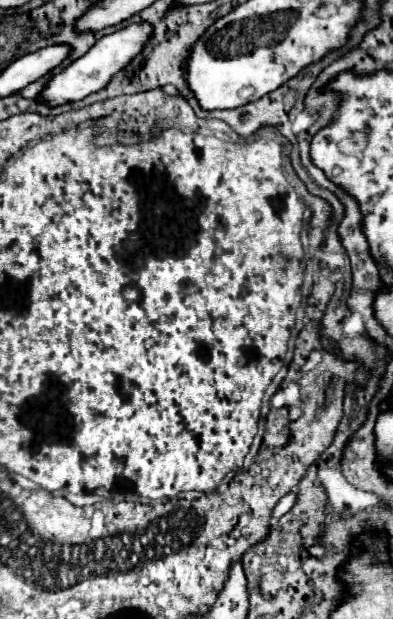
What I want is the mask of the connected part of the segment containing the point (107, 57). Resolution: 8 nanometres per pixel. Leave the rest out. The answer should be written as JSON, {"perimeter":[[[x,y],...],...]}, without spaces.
{"perimeter":[[[128,25],[128,29],[120,29],[112,35],[104,35],[96,45],[90,47],[90,51],[86,55],[82,55],[80,59],[72,61],[66,69],[56,73],[42,87],[36,101],[44,103],[48,107],[56,107],[56,105],[80,101],[80,99],[100,91],[104,85],[108,85],[108,81],[112,79],[112,73],[118,73],[120,69],[124,69],[124,65],[128,65],[128,61],[132,61],[132,57],[136,57],[136,53],[140,53],[140,49],[144,49],[144,41],[148,41],[148,33],[152,33],[152,29],[148,29],[148,25]]]}

